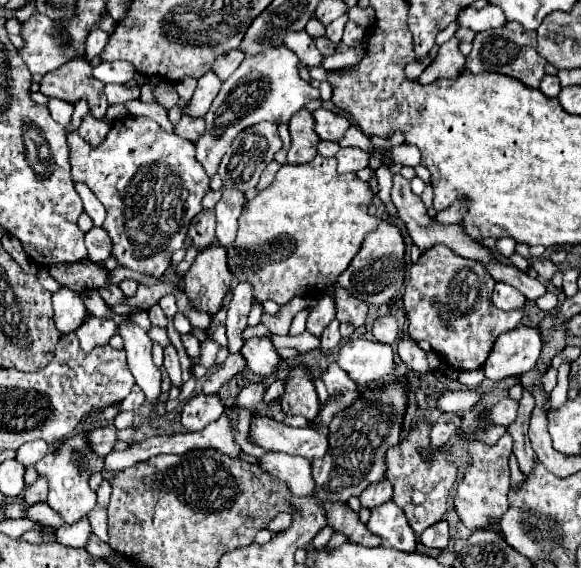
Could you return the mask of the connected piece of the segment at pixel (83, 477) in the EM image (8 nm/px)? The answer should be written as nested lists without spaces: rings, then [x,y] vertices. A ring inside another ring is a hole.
[[[76,434],[70,440],[62,442],[56,452],[46,454],[46,458],[42,458],[42,462],[36,462],[34,468],[38,470],[38,474],[46,476],[50,482],[50,492],[48,492],[46,504],[54,512],[58,512],[66,524],[74,524],[74,522],[82,520],[96,506],[96,492],[90,490],[88,478],[90,478],[90,474],[102,470],[102,458],[92,454],[92,450],[88,448],[88,442],[86,442],[86,434]]]

